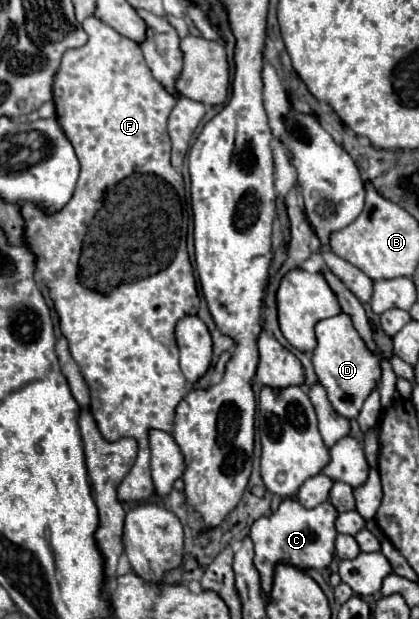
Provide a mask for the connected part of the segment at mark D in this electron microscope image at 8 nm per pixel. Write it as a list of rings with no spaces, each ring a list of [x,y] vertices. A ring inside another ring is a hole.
[[[346,313],[320,321],[316,325],[316,337],[318,337],[318,347],[312,353],[312,363],[318,381],[324,385],[336,413],[340,413],[346,419],[356,419],[364,399],[380,381],[380,357],[372,355],[366,349],[364,341],[352,327],[352,321]]]

